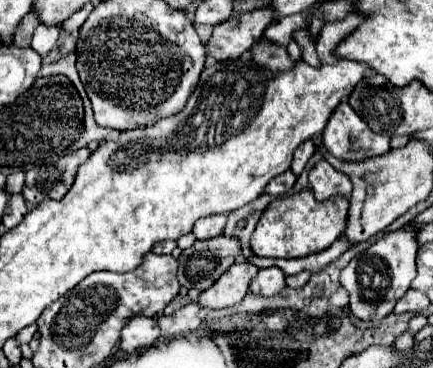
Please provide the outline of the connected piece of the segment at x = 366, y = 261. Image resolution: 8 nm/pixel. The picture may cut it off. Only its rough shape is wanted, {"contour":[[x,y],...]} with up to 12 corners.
{"contour":[[417,229],[387,233],[341,271],[357,319],[387,317],[415,279]]}

